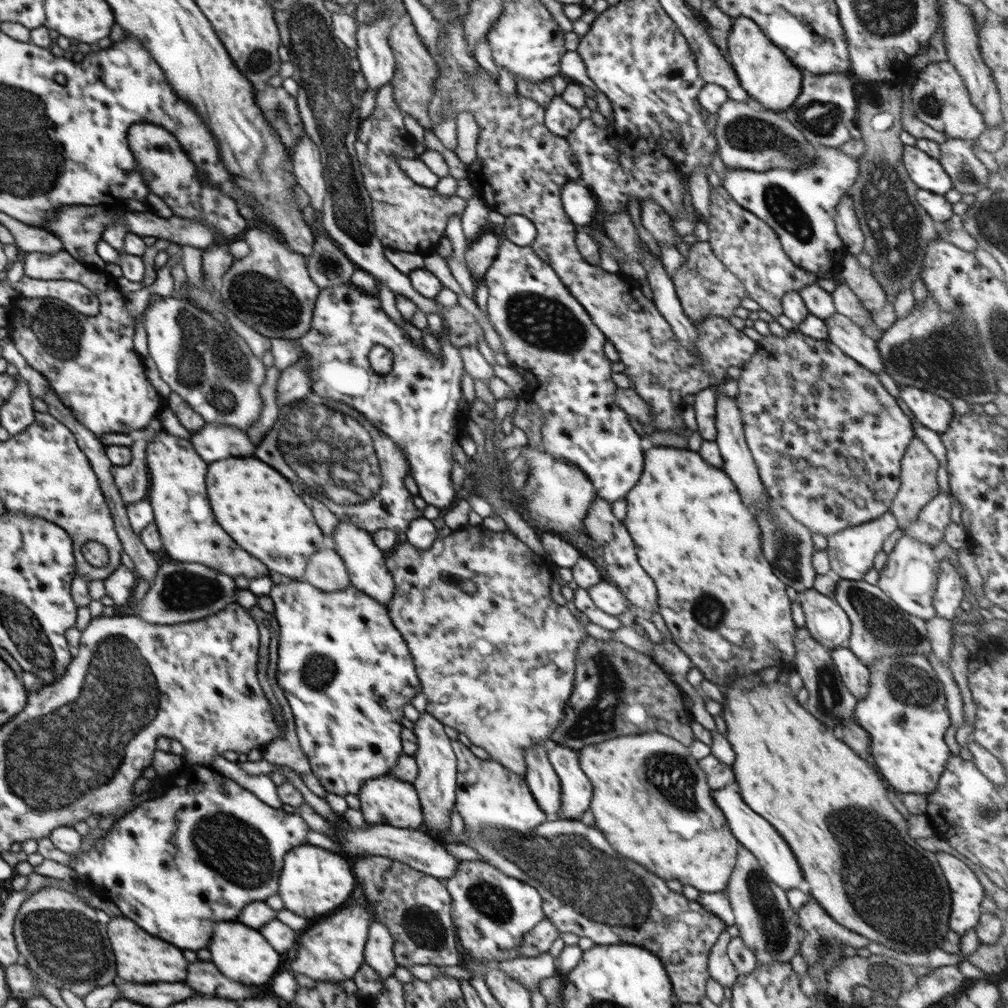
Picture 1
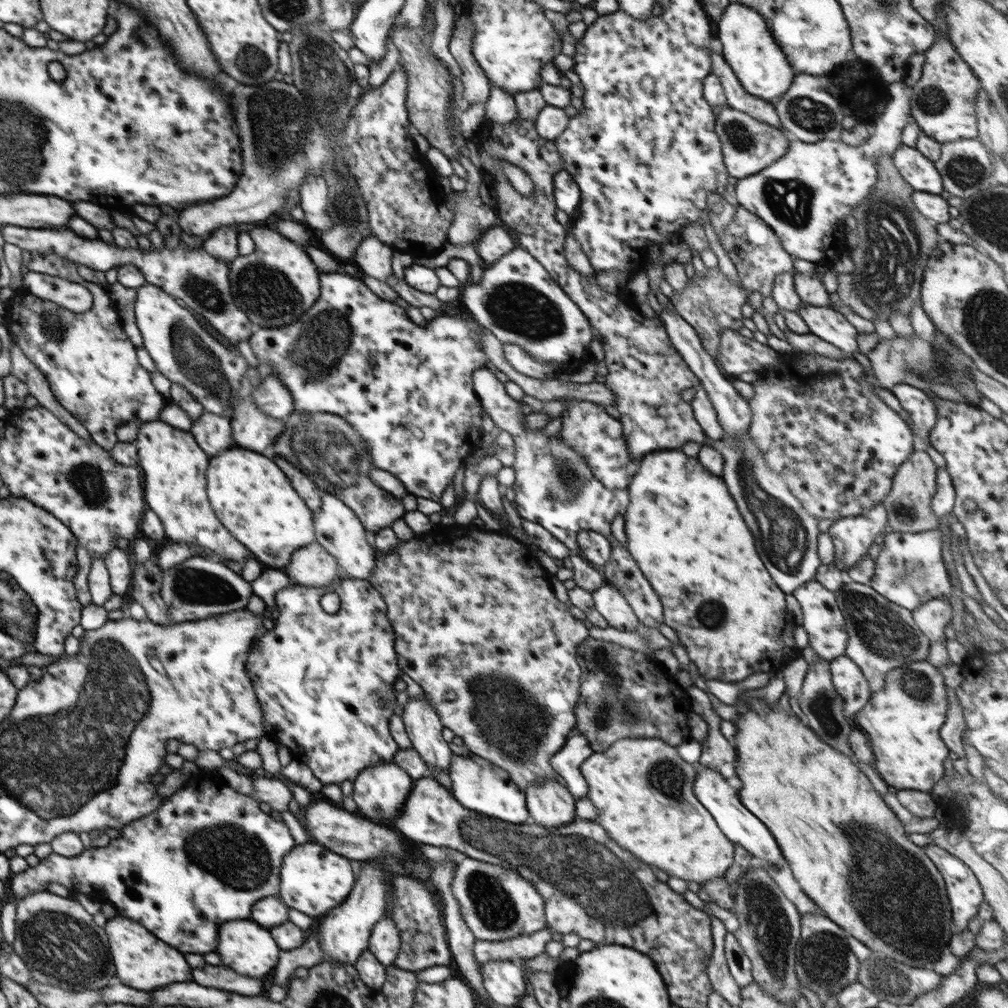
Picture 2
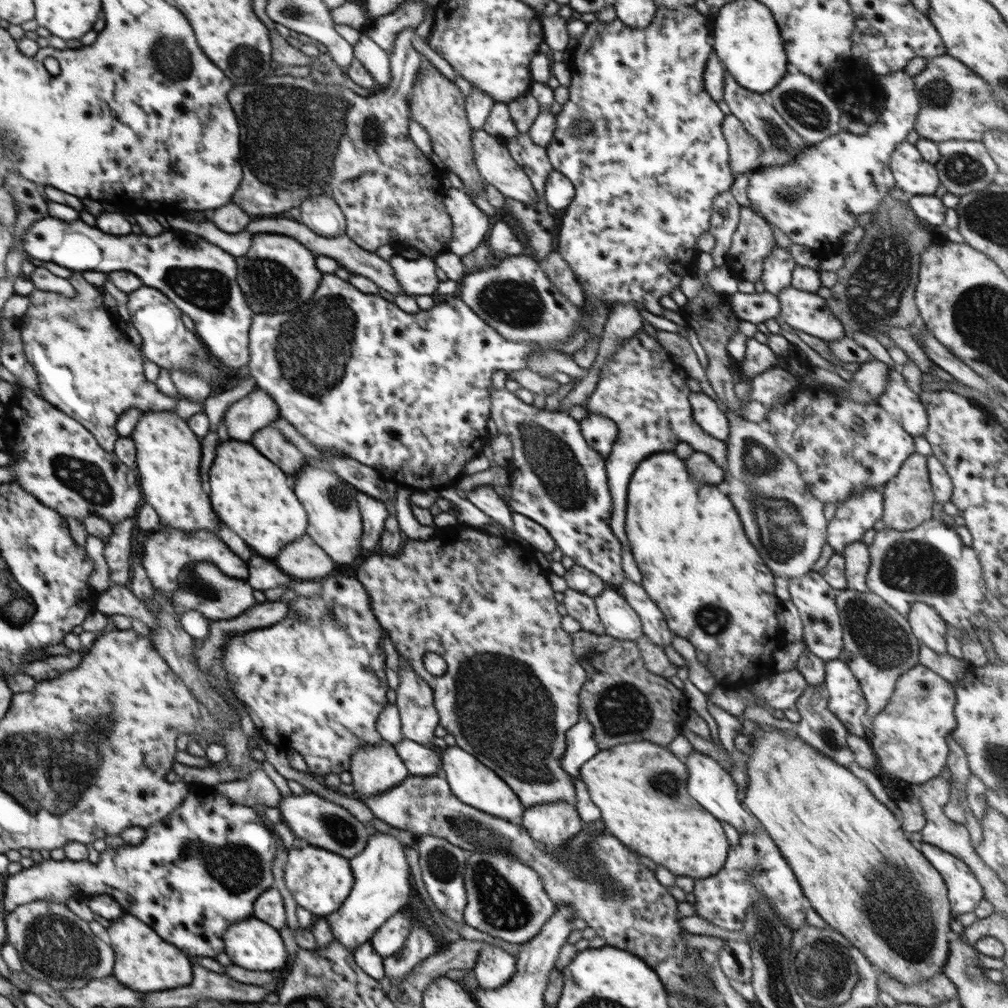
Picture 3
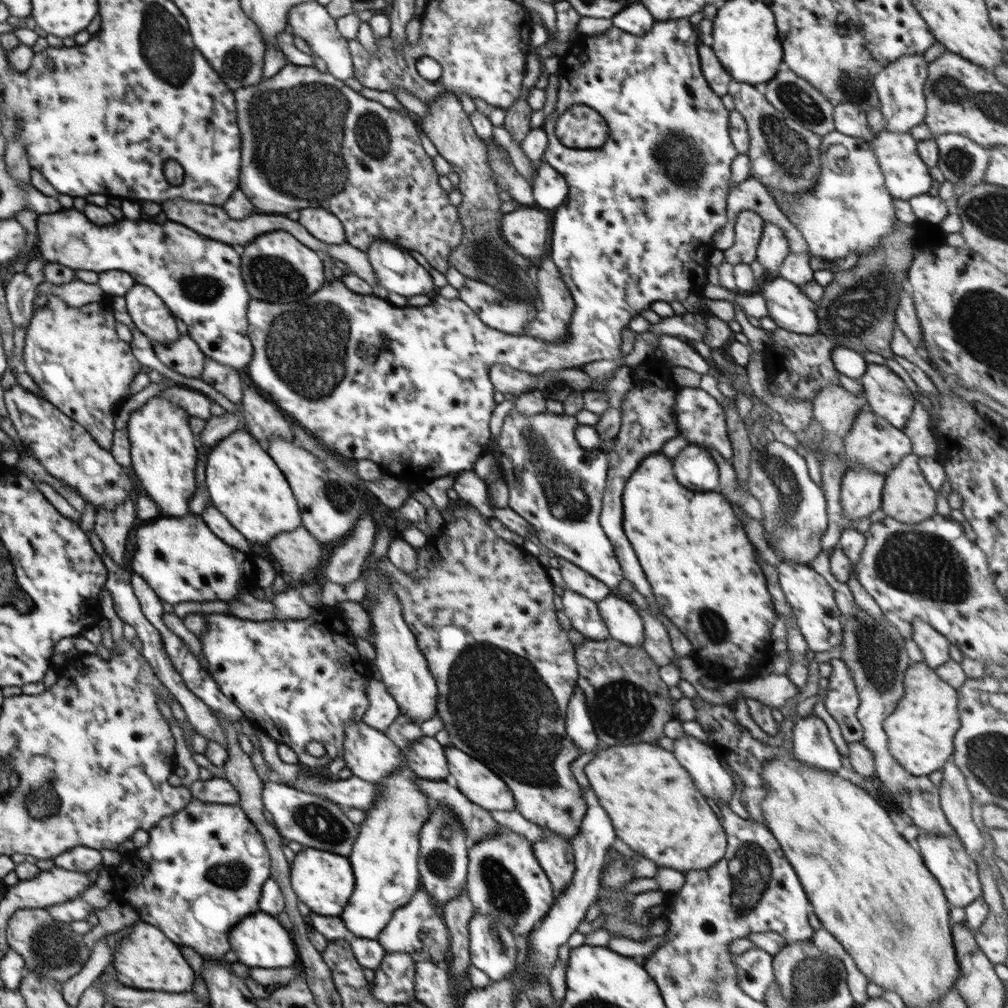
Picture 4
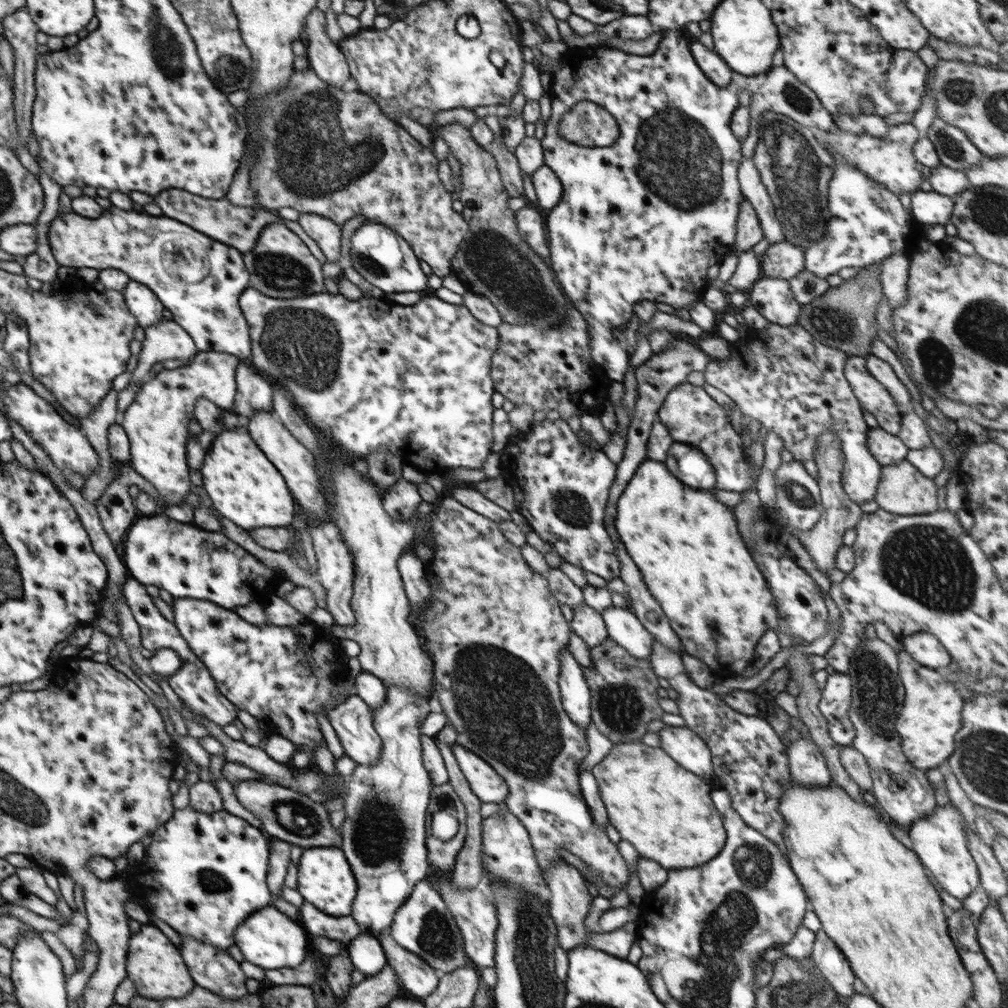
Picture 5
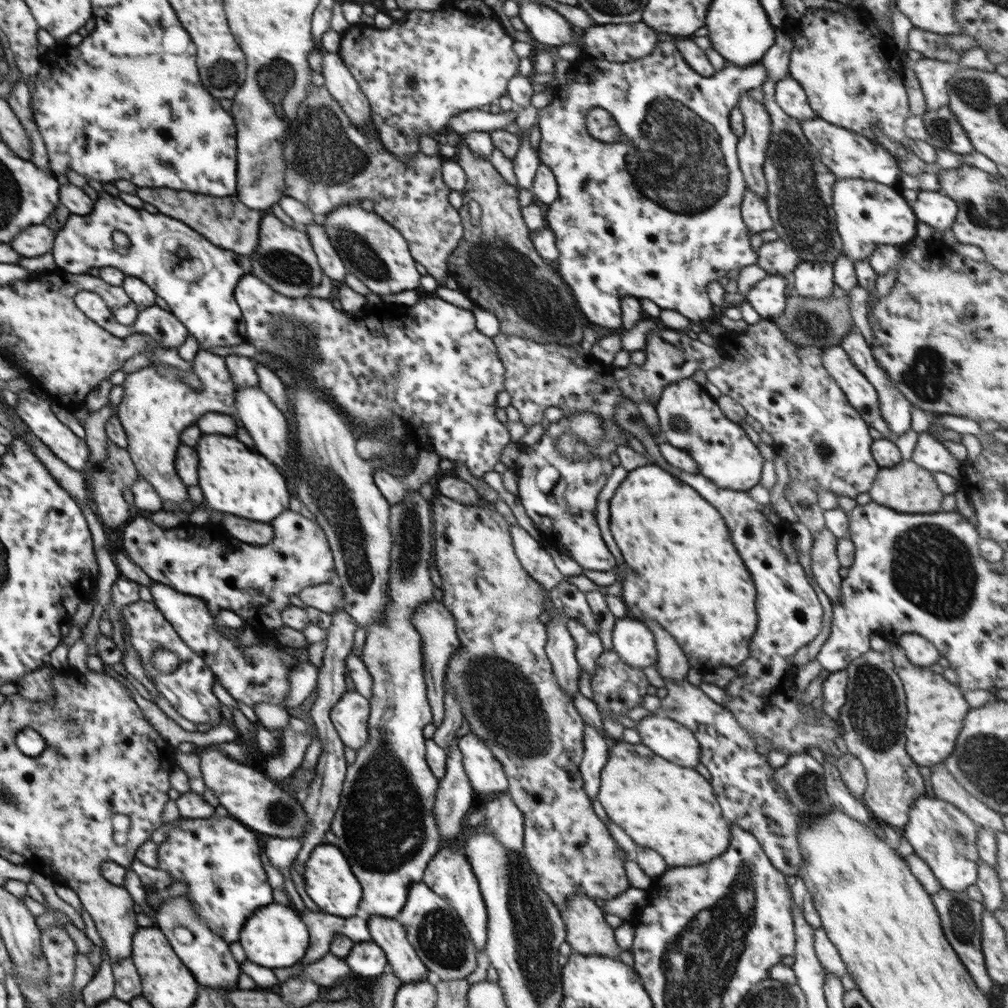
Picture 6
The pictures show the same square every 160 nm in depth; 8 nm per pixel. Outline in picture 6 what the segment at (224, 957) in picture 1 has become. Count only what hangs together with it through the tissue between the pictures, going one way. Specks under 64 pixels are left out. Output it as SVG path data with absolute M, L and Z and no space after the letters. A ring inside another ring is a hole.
M275 902L257 908L244 923L239 936L248 960L264 968L288 968L300 962L306 956L308 930L296 912L298 911L292 905L284 906Z

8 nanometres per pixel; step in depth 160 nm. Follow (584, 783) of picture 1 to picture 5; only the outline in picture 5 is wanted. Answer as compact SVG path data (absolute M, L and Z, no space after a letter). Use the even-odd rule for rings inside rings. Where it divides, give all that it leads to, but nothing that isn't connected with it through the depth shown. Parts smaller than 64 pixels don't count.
M567 648L561 652L560 662L559 687L563 708L574 724L586 731L591 723L591 681Z

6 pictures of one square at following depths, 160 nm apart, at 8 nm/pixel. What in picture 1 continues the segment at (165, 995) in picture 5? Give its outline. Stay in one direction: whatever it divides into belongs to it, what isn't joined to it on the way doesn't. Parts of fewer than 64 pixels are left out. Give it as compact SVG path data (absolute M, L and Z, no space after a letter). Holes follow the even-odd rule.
M124 916L114 917L108 924L110 946L116 954L118 962L118 976L126 982L136 984L150 984L150 982L180 982L186 978L186 966L182 952L174 944L166 944L164 940L150 936L138 924Z

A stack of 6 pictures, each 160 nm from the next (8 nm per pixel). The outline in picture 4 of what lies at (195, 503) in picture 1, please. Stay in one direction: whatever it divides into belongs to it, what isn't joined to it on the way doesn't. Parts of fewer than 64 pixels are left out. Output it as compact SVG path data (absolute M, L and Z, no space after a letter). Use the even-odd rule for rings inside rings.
M154 396L136 410L125 429L131 442L134 474L146 490L147 497L135 496L137 517L152 522L162 515L180 518L189 514L189 504L196 488L197 446L189 426L190 415L165 396Z

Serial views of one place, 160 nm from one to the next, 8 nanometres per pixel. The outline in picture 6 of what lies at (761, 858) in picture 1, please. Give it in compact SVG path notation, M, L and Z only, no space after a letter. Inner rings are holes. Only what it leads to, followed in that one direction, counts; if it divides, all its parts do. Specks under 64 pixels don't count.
M657 713L638 720L637 728L641 743L664 760L693 769L700 764L698 739L683 724Z

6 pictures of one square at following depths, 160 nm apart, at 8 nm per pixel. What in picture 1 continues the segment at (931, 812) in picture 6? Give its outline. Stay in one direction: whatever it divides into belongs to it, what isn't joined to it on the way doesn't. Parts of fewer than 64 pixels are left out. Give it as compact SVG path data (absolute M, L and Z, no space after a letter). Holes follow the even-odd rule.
M939 852L936 854L938 858L938 865L941 867L942 873L948 882L951 891L951 915L949 918L949 927L951 931L956 934L964 935L968 930L972 930L978 924L979 918L983 913L981 911L981 904L983 899L987 897L987 894L980 884L980 880L976 877L976 874L962 860L958 860L956 856L952 854L946 854L946 852Z

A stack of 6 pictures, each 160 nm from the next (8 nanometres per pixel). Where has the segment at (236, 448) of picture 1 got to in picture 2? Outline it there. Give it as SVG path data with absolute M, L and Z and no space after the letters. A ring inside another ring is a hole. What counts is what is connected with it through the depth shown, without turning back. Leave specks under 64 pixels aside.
M204 412L193 422L189 431L209 457L236 445L229 418Z

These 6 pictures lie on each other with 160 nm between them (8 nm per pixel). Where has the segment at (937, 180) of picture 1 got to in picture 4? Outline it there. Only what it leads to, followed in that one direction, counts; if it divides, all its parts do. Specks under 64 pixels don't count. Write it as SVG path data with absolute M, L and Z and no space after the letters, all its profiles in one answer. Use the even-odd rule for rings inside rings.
M886 130L877 133L871 140L870 146L878 159L880 170L885 176L888 192L900 200L910 200L913 196L928 193L933 182L928 171L929 166L924 164L917 152L918 141L909 133L894 133Z

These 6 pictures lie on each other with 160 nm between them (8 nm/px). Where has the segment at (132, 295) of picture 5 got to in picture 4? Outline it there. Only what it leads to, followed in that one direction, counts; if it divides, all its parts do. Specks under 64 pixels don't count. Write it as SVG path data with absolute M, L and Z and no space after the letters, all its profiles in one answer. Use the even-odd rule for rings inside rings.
M135 283L124 297L126 312L151 343L168 345L180 339L176 317L150 287Z

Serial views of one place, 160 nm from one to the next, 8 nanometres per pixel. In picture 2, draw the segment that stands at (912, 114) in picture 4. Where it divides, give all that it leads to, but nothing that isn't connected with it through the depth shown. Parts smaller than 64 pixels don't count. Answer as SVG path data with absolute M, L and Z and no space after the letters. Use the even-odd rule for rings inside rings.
M904 80L892 82L890 99L884 113L876 121L876 132L864 145L850 146L831 139L804 143L792 139L785 155L756 174L738 179L730 188L738 204L759 216L780 239L784 250L795 258L818 262L824 258L834 236L838 220L845 220L868 198L878 180L877 162L892 154L903 144L901 130L911 114L910 87Z

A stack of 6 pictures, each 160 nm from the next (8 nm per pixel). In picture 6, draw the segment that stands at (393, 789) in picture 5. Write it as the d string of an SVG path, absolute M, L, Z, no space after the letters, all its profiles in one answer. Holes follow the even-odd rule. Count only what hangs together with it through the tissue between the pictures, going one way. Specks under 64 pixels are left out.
M410 489L406 496L398 504L391 504L390 510L390 532L392 537L392 546L389 551L389 586L387 586L387 593L391 598L391 604L385 610L387 618L384 618L382 623L370 625L367 631L366 643L364 645L364 652L362 660L372 677L372 696L369 698L371 709L368 721L368 742L357 751L355 761L347 765L347 773L345 781L343 782L343 789L340 797L340 805L336 809L336 816L334 816L330 831L338 836L338 846L342 848L344 856L348 858L350 866L352 866L352 873L356 875L358 883L361 885L363 896L360 900L360 908L368 913L368 916L382 916L384 918L396 918L397 914L402 910L407 902L407 895L410 888L423 880L424 873L428 864L433 860L433 857L440 851L442 846L442 837L438 831L438 822L433 815L433 808L435 803L435 794L438 790L439 778L433 775L433 772L428 766L425 757L425 736L422 735L422 729L433 722L433 714L431 706L427 697L427 690L425 685L425 660L422 654L422 639L418 631L414 629L413 612L420 603L431 601L434 599L434 587L431 581L429 562L433 558L433 514L431 511L431 502L421 496L420 492Z

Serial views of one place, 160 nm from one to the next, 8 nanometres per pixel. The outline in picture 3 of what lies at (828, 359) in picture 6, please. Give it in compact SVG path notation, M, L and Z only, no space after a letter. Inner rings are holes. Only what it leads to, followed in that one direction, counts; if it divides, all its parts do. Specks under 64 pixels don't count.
M900 370L888 373L888 385L876 404L884 408L893 420L914 436L924 436L928 428L928 414L919 395L906 386Z

